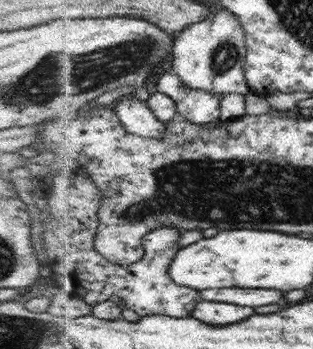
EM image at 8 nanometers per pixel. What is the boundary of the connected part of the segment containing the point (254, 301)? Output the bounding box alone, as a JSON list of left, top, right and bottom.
[198,289,291,307]

